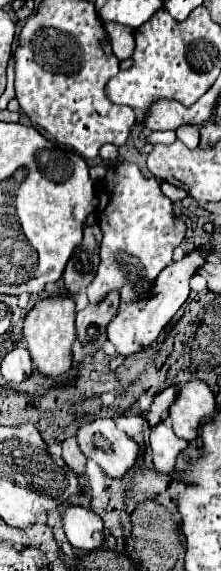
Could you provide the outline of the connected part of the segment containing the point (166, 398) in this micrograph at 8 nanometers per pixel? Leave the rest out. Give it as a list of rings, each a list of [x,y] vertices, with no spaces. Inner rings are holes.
[[[171,386],[171,388],[167,388],[167,390],[159,392],[159,394],[153,398],[149,410],[141,412],[141,416],[147,420],[147,424],[149,424],[151,428],[153,428],[157,422],[161,422],[161,420],[165,420],[165,418],[169,416],[169,406],[171,406],[171,402],[175,400],[175,394],[177,394],[177,388],[175,388],[175,386]]]

